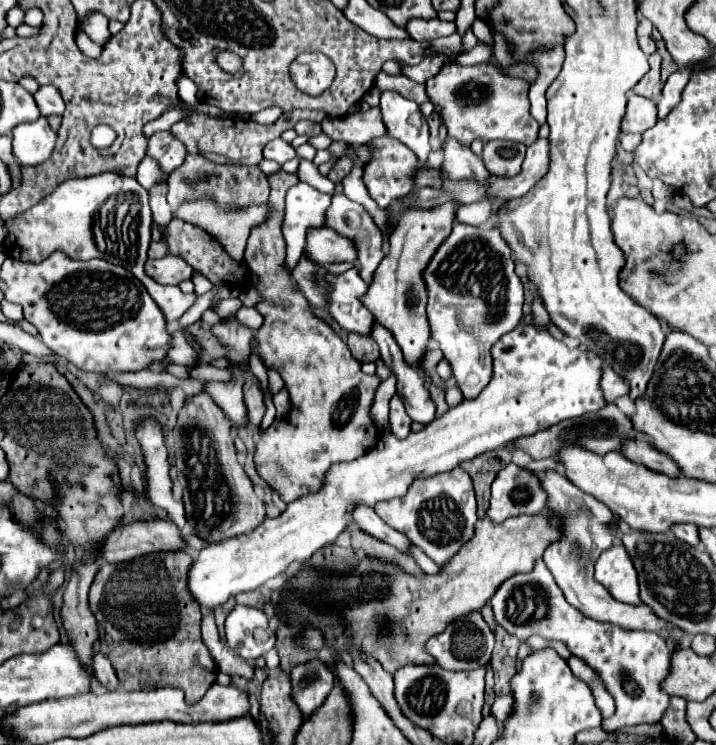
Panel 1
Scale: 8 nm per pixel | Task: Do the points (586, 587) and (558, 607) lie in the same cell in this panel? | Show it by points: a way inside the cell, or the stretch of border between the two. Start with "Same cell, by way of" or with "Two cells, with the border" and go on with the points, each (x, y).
Two cells, with the border (543, 559), (544, 564), (552, 573), (556, 584), (564, 593), (566, 600), (574, 608), (580, 610), (584, 616), (590, 617), (592, 620), (623, 628)

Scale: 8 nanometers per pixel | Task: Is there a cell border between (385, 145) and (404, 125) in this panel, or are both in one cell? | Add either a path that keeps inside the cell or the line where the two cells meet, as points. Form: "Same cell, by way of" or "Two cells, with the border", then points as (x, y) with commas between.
Two cells, with the border (387, 133), (392, 138), (405, 144), (413, 152), (413, 155), (417, 156), (421, 165)

